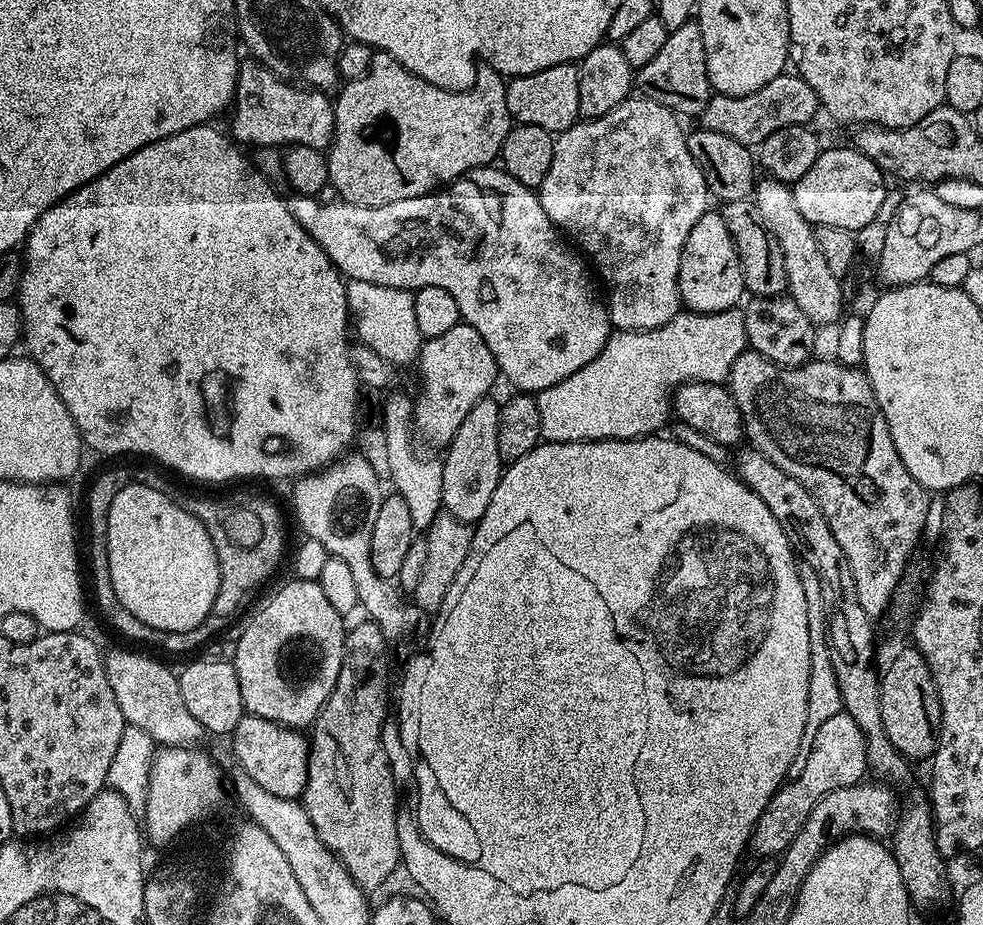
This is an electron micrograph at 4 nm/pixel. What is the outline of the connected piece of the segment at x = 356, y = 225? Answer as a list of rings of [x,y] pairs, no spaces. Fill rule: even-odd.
[[[499,167],[472,168],[463,178],[453,180],[451,184],[437,191],[427,192],[418,198],[402,198],[402,202],[390,202],[386,206],[354,206],[343,202],[323,204],[316,196],[303,194],[289,195],[287,202],[290,214],[294,214],[294,218],[298,218],[298,224],[302,226],[302,230],[306,230],[306,234],[310,234],[310,238],[314,238],[314,242],[318,242],[318,246],[322,246],[322,250],[326,250],[332,265],[340,271],[341,276],[348,280],[374,282],[378,286],[409,290],[425,288],[426,286],[442,286],[446,290],[450,290],[450,294],[454,294],[454,298],[458,302],[458,310],[463,323],[474,326],[474,330],[478,330],[478,334],[482,334],[486,346],[490,346],[490,354],[494,354],[499,375],[503,379],[505,376],[516,387],[513,389],[519,390],[521,393],[535,394],[550,386],[558,386],[558,382],[562,382],[562,378],[570,378],[570,374],[582,370],[582,366],[586,366],[586,362],[594,362],[594,358],[598,358],[598,354],[606,346],[609,336],[614,331],[612,322],[608,319],[608,305],[602,299],[601,293],[600,296],[596,293],[597,281],[594,279],[594,272],[589,261],[582,258],[581,253],[575,247],[572,249],[564,245],[565,237],[552,223],[546,210],[542,210],[539,195],[533,189],[522,186],[522,182],[518,182],[509,172],[503,171]]]

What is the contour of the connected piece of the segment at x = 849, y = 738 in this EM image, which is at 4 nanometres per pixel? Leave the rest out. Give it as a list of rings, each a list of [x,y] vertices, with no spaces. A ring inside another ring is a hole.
[[[843,710],[834,714],[834,718],[826,718],[826,722],[818,726],[818,734],[814,734],[807,752],[803,757],[804,765],[803,760],[799,765],[800,773],[798,768],[795,775],[780,785],[758,818],[748,840],[748,848],[753,852],[753,857],[779,857],[788,849],[790,842],[798,838],[798,830],[802,830],[810,818],[810,810],[814,810],[814,806],[818,806],[818,802],[826,798],[830,790],[849,788],[861,783],[869,775],[866,738],[858,728],[858,722],[854,722],[854,718],[850,718],[850,714]]]

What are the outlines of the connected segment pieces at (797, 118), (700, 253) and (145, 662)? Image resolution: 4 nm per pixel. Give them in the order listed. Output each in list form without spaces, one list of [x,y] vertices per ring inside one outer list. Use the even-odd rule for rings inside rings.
[[[781,74],[778,78],[774,78],[774,82],[762,86],[762,90],[754,90],[754,94],[713,95],[699,115],[699,123],[718,134],[726,134],[729,138],[734,138],[734,142],[742,142],[749,146],[758,146],[763,140],[770,138],[774,130],[782,130],[786,126],[795,124],[811,125],[816,111],[818,113],[821,111],[820,99],[799,74],[788,75]]]
[[[706,211],[702,218],[698,218],[698,222],[694,222],[694,230],[690,230],[686,246],[682,246],[682,266],[678,266],[678,290],[681,305],[689,312],[721,312],[737,307],[741,303],[739,300],[745,299],[744,271],[740,265],[738,250],[719,211]]]
[[[120,648],[105,655],[104,665],[106,678],[110,678],[110,690],[114,690],[114,698],[118,698],[125,725],[150,734],[152,741],[160,746],[188,746],[205,739],[204,727],[190,714],[186,702],[182,702],[179,675],[171,672],[162,661]]]

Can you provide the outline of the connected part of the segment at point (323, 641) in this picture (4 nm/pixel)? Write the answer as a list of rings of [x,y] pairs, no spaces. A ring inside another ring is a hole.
[[[289,579],[289,584],[284,584],[256,613],[252,616],[252,621],[244,628],[244,633],[236,640],[236,656],[234,655],[234,663],[236,665],[236,673],[238,674],[238,686],[242,686],[242,702],[247,715],[257,716],[258,718],[266,718],[270,722],[278,722],[286,728],[295,728],[297,730],[307,729],[316,723],[318,714],[324,709],[324,704],[330,698],[330,694],[334,690],[334,686],[338,682],[338,670],[342,670],[342,662],[345,647],[346,624],[345,617],[338,614],[338,610],[334,610],[334,606],[330,606],[330,602],[326,599],[326,594],[322,594],[322,586],[314,580],[297,580]]]

